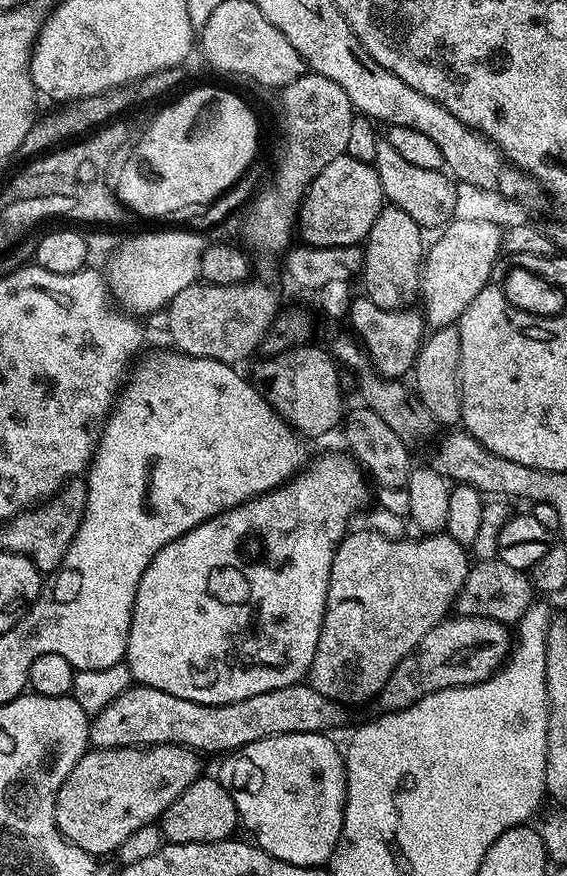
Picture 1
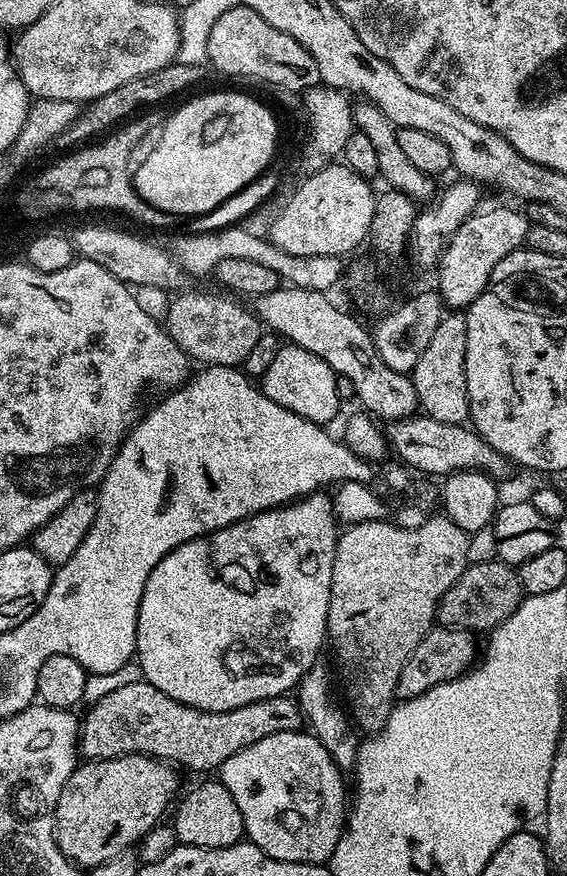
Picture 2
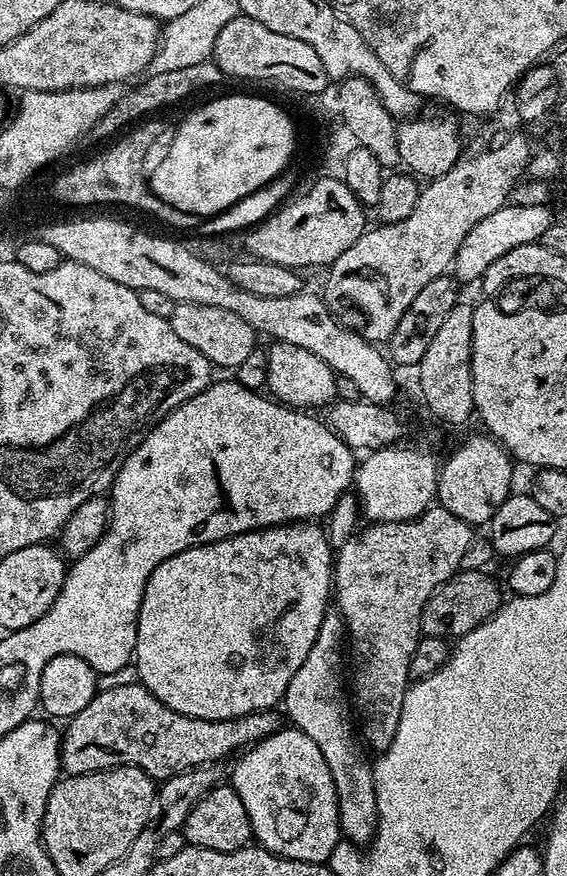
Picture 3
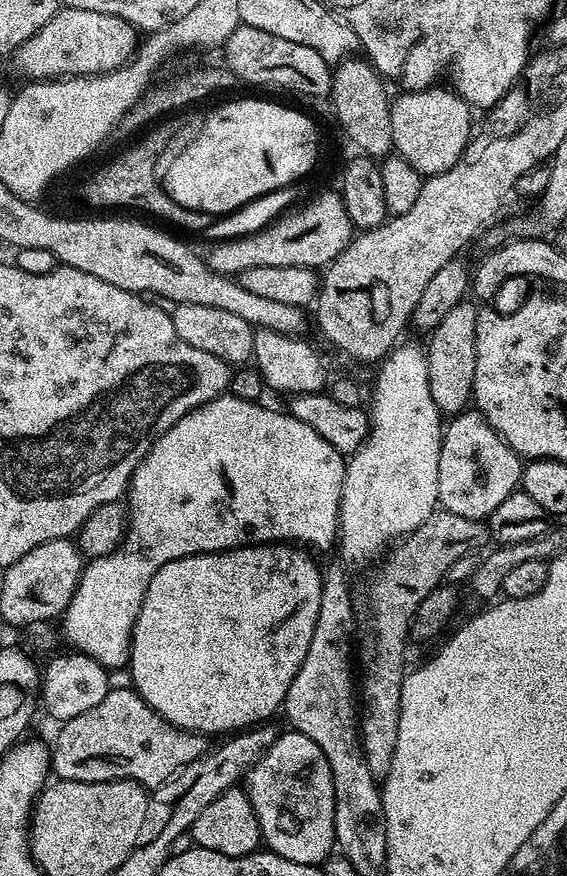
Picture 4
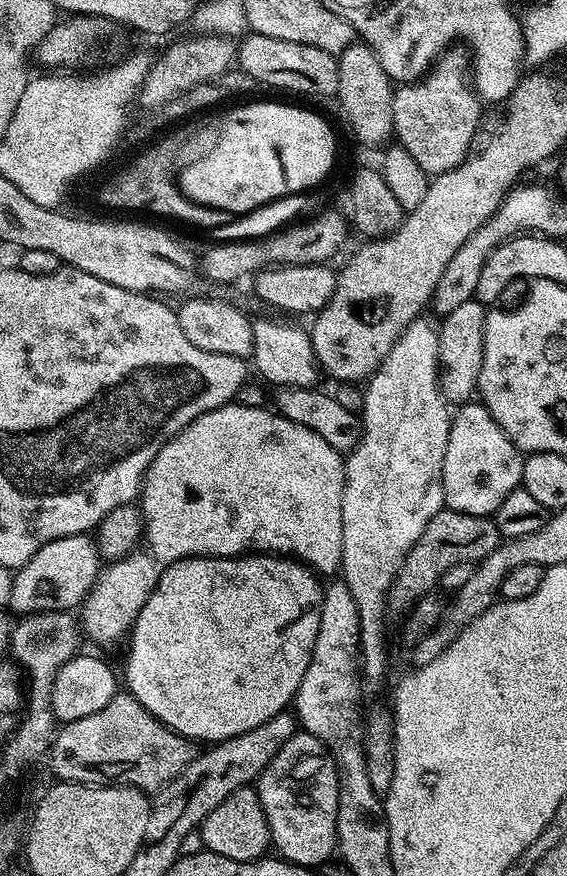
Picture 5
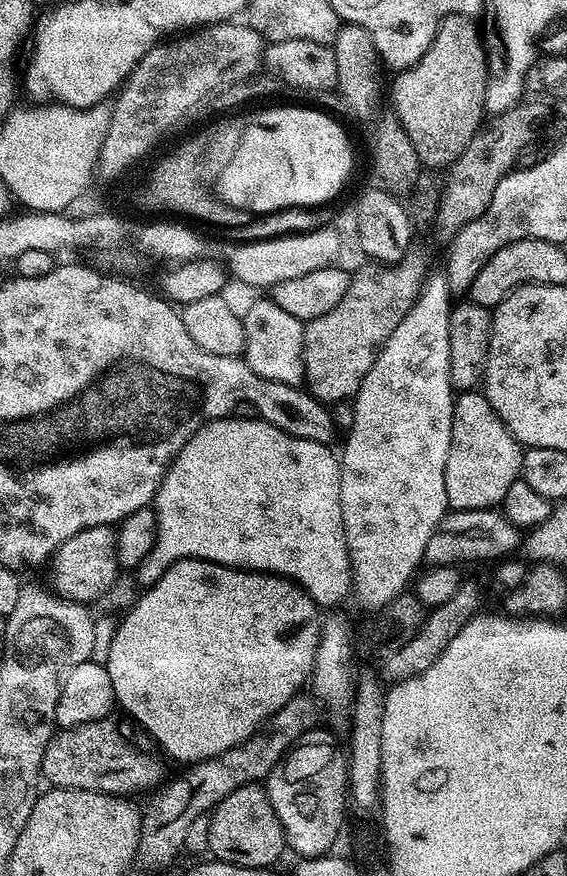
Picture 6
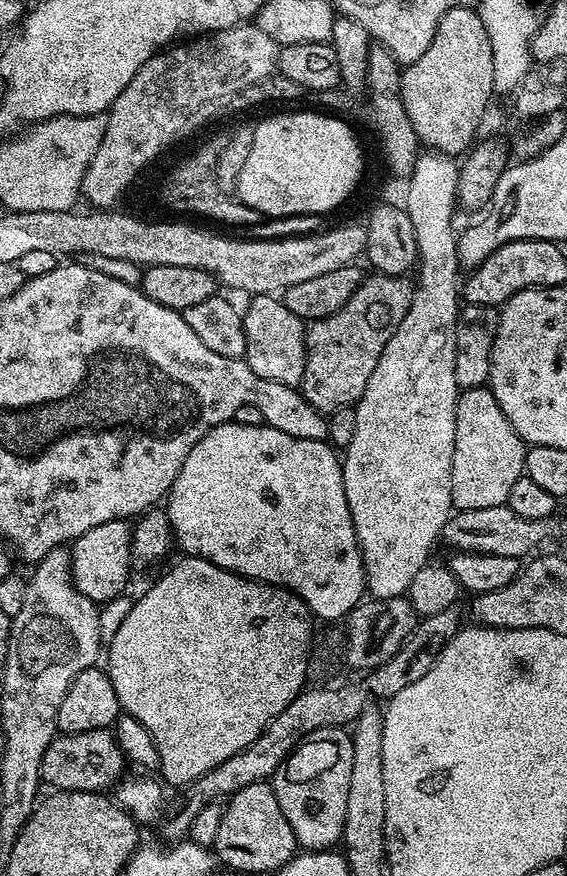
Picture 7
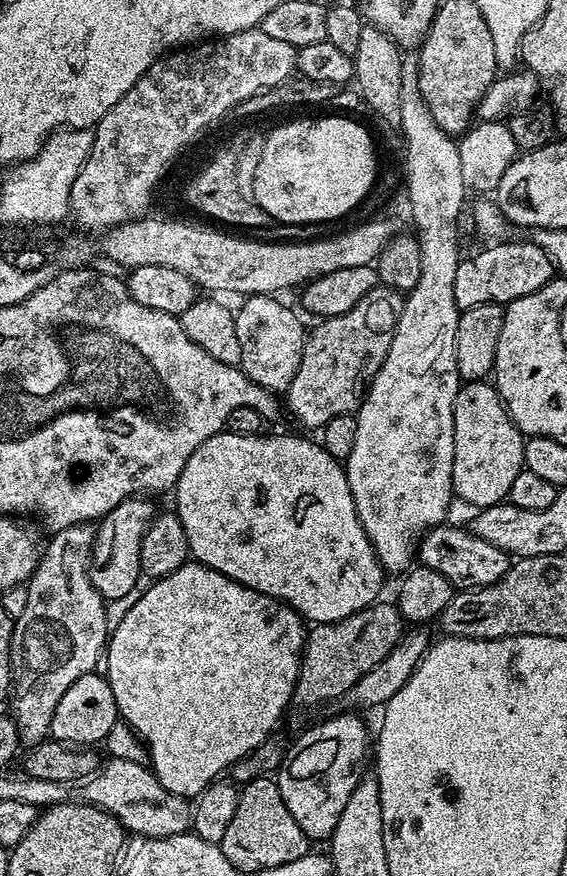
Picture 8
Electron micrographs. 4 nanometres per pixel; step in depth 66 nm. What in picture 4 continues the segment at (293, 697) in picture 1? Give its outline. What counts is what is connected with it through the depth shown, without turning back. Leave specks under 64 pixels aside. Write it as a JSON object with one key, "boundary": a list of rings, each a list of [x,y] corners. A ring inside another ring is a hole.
{"boundary":[[[109,688],[106,698],[98,702],[91,710],[86,710],[78,714],[78,718],[70,718],[59,725],[60,733],[56,736],[56,745],[53,743],[50,748],[50,768],[53,773],[61,780],[81,780],[82,782],[106,782],[107,780],[133,780],[134,783],[140,784],[146,790],[155,790],[160,788],[167,780],[171,780],[188,764],[193,764],[197,758],[203,756],[209,751],[209,737],[198,732],[187,732],[185,728],[179,728],[171,724],[166,718],[162,718],[153,710],[150,705],[136,693],[135,688]]]}

